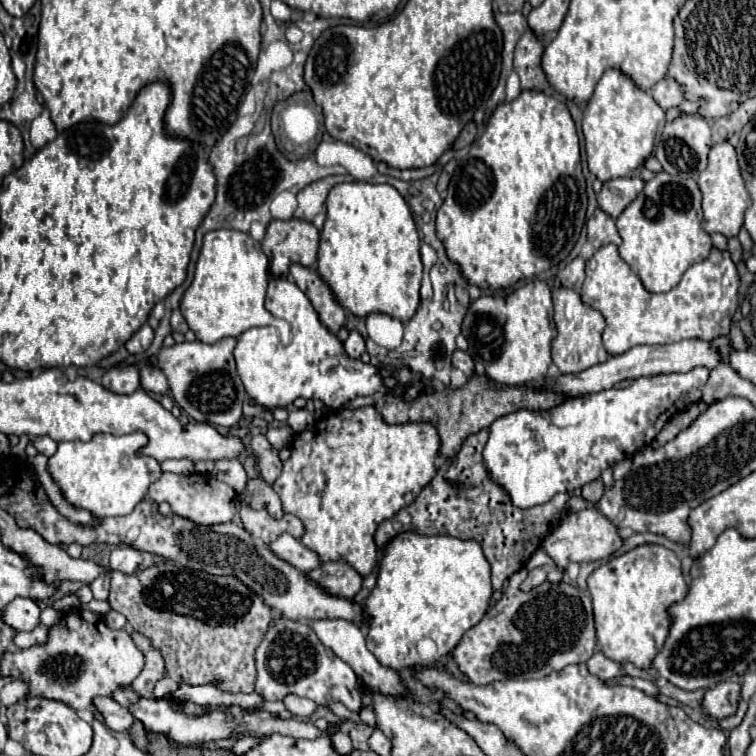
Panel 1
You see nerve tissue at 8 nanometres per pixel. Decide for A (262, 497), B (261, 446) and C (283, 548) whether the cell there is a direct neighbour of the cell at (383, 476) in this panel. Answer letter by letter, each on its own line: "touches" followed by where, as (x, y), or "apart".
A: touches (278, 497)
B: touches (278, 474)
C: touches (311, 549)

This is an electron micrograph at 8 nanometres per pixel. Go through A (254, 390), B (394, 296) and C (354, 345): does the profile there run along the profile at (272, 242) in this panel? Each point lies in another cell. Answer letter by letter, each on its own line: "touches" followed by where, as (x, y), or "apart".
A: touches (280, 276)
B: touches (317, 249)
C: apart

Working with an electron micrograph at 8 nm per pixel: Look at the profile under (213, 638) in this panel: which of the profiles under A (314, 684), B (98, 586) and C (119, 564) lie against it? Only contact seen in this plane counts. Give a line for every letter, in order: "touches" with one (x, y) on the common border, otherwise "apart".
A: touches (254, 652)
B: touches (109, 585)
C: touches (122, 572)

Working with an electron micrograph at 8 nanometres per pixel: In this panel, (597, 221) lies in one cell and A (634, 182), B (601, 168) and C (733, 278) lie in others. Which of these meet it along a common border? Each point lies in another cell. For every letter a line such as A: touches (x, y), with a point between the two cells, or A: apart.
A: touches (605, 212)
B: apart
C: touches (606, 245)

